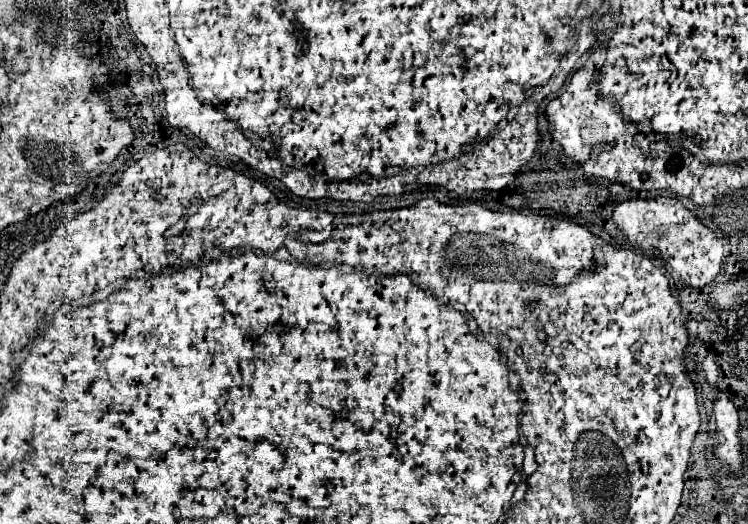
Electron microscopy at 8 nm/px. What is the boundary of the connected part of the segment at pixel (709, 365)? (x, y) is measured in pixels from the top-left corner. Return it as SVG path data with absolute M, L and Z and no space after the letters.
M711 354L703 360L703 374L705 374L707 382L709 382L713 388L719 388L719 384L717 384L717 378L719 378L719 368L717 368L715 358L713 358Z

